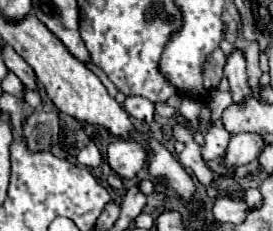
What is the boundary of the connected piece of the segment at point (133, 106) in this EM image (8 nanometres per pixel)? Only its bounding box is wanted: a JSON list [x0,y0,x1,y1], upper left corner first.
[123,97,155,123]

